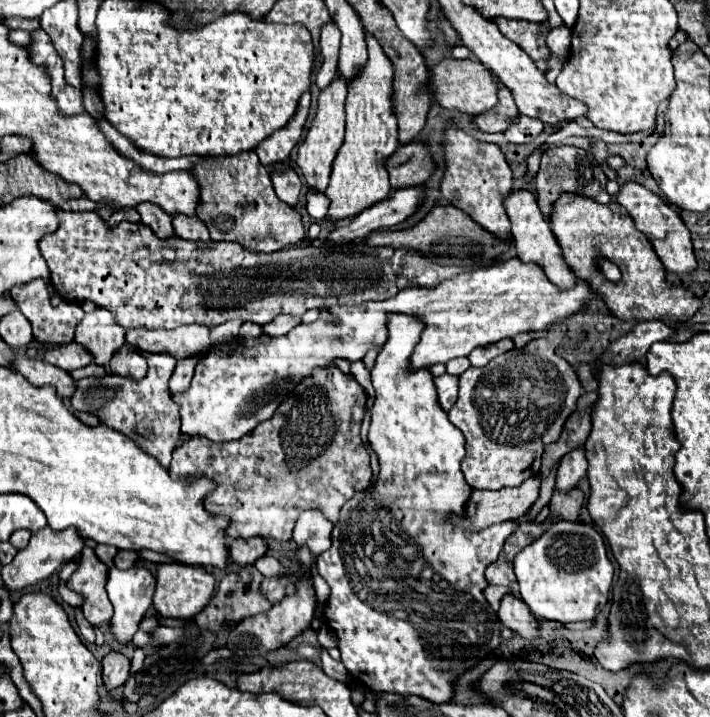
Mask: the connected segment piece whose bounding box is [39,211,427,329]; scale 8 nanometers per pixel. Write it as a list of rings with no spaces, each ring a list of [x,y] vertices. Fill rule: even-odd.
[[[59,211],[59,229],[55,233],[51,233],[51,237],[43,237],[43,241],[39,241],[39,251],[43,255],[43,259],[47,261],[49,265],[49,271],[51,271],[51,283],[55,287],[55,291],[69,303],[81,303],[81,301],[93,301],[97,307],[103,307],[107,311],[111,311],[119,325],[123,325],[125,329],[133,329],[133,327],[145,327],[145,329],[175,329],[179,325],[187,325],[187,323],[201,323],[201,325],[207,325],[207,327],[213,327],[213,325],[219,325],[219,323],[225,323],[229,321],[231,317],[239,317],[243,321],[253,321],[257,325],[265,325],[269,323],[271,319],[275,319],[277,315],[281,313],[287,313],[287,315],[295,315],[295,317],[301,317],[305,311],[309,309],[329,309],[331,305],[361,305],[363,301],[385,301],[387,297],[393,297],[395,293],[399,293],[399,289],[405,289],[405,287],[411,287],[415,285],[415,275],[417,271],[421,269],[421,265],[427,265],[425,255],[423,253],[417,253],[415,249],[393,249],[393,247],[369,247],[361,241],[349,241],[349,243],[343,243],[343,245],[321,245],[321,247],[315,247],[315,245],[307,245],[307,247],[287,247],[287,249],[281,249],[279,253],[257,253],[257,255],[251,255],[247,253],[245,249],[239,249],[239,245],[231,245],[231,243],[213,243],[213,249],[211,253],[203,253],[201,249],[197,251],[197,257],[189,257],[187,261],[183,261],[183,269],[179,269],[177,261],[173,263],[167,263],[165,257],[163,257],[163,249],[167,247],[167,241],[159,241],[155,237],[155,233],[151,233],[151,229],[147,229],[147,225],[143,223],[119,223],[115,229],[109,229],[105,225],[105,221],[93,213],[93,211],[79,211],[79,213],[73,213],[73,211]],[[233,257],[241,257],[241,265],[235,265],[233,263]]]

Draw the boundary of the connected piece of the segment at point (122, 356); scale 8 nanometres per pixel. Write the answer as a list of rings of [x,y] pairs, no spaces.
[[[123,345],[115,357],[111,359],[111,371],[113,373],[119,373],[123,377],[131,377],[135,381],[143,379],[145,373],[147,373],[147,361],[145,357],[141,355],[141,351],[133,345]]]

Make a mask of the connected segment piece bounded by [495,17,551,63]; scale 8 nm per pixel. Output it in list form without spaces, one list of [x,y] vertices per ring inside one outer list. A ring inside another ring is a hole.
[[[495,17],[497,27],[501,27],[501,33],[509,37],[513,43],[517,43],[535,63],[547,61],[551,57],[551,51],[547,47],[547,33],[551,31],[545,23],[531,23],[521,19],[507,19],[507,17]]]

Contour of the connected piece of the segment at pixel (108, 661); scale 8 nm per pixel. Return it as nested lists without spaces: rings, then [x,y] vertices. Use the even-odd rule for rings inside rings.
[[[109,653],[103,659],[103,685],[111,693],[121,687],[129,677],[129,659],[121,653]]]

